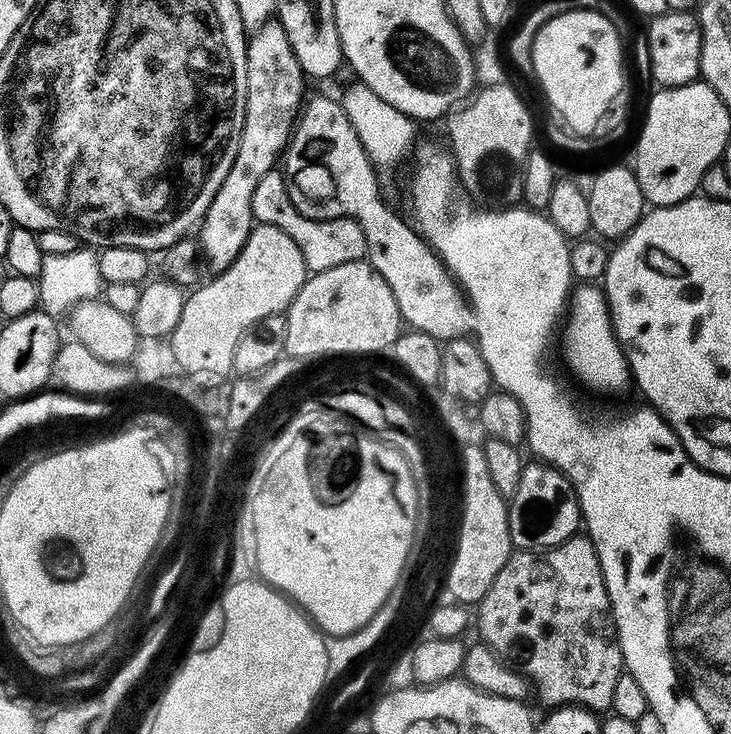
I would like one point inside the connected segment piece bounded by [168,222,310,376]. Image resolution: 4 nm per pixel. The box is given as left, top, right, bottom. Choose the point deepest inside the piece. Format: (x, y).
(264, 280)

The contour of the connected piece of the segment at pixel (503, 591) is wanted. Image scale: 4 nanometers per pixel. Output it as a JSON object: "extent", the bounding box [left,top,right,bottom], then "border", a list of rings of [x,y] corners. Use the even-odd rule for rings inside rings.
{"extent":[474,534,625,714],"border":[[[587,534],[572,535],[568,540],[562,541],[560,545],[544,551],[513,551],[507,562],[502,566],[502,570],[498,570],[490,590],[486,590],[486,594],[478,601],[479,608],[480,617],[477,620],[475,617],[474,620],[475,627],[476,624],[480,627],[479,639],[489,650],[496,653],[501,660],[515,666],[523,675],[528,677],[534,689],[535,699],[540,699],[542,703],[548,704],[547,706],[579,706],[597,714],[607,713],[611,709],[612,699],[614,698],[614,685],[625,671],[624,656],[620,652],[620,642],[616,638],[616,629],[612,623],[612,608],[608,605],[608,591],[602,574],[602,566],[598,562],[598,550],[594,550],[594,542]],[[552,688],[560,688],[560,693],[556,693]]]}

